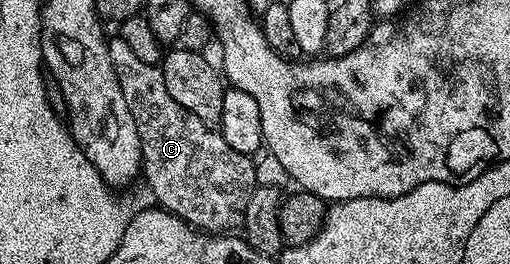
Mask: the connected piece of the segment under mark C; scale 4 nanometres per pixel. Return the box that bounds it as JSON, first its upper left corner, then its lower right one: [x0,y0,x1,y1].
[108,34,258,234]

